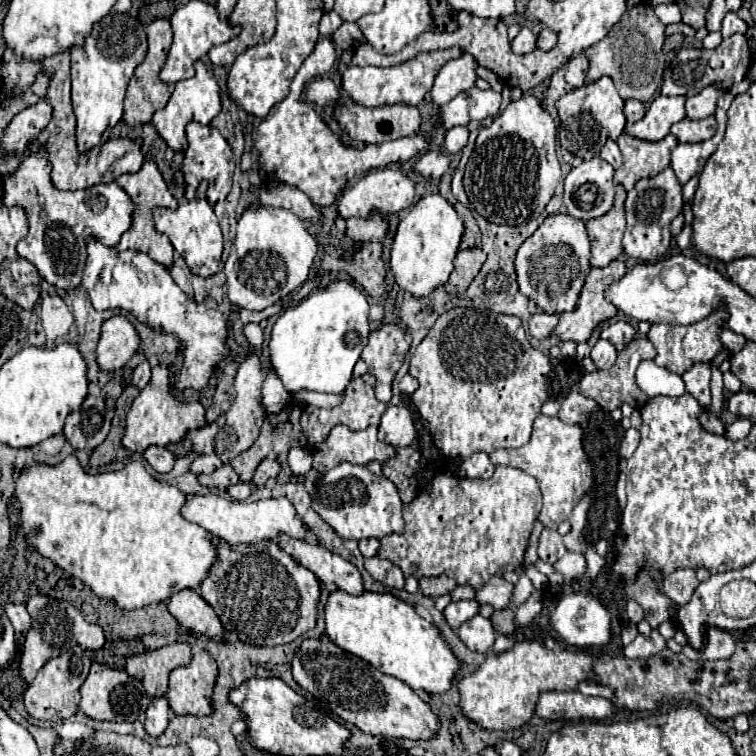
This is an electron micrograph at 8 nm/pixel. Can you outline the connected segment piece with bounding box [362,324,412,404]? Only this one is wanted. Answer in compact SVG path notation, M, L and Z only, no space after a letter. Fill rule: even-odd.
M384 324L370 332L370 340L362 350L368 372L376 376L376 398L384 404L392 398L392 380L404 362L410 342L412 338L406 330L396 324Z

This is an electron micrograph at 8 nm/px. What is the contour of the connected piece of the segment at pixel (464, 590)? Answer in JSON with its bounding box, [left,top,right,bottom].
[450,586,476,602]

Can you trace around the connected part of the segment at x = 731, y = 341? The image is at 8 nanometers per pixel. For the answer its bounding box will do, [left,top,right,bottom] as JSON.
[720,328,746,352]

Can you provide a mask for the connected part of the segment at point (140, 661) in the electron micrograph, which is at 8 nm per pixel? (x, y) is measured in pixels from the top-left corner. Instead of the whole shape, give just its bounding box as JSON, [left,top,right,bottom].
[126,642,192,696]

